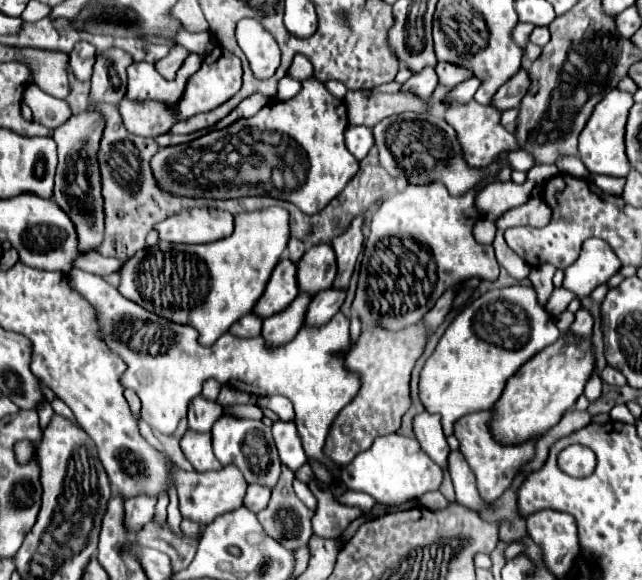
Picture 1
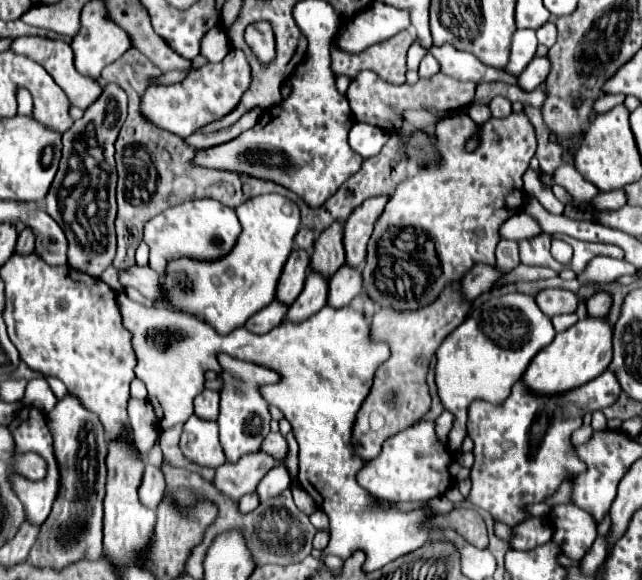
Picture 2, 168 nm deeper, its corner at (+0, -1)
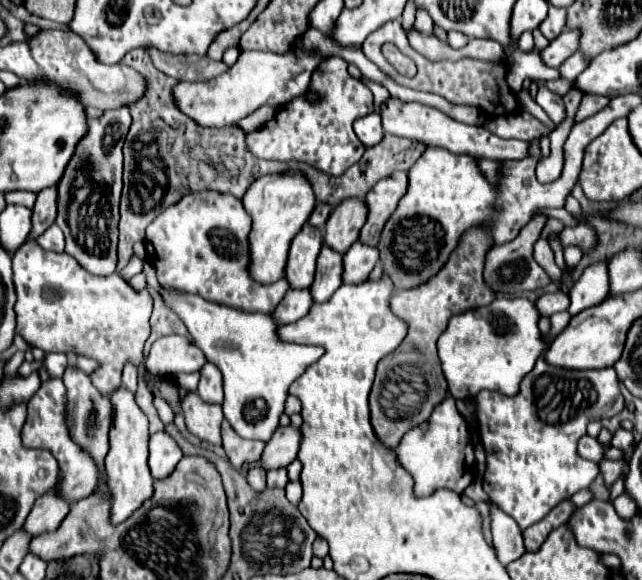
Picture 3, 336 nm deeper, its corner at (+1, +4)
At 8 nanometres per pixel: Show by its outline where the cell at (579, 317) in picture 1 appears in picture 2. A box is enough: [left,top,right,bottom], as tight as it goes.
[587,291,613,317]

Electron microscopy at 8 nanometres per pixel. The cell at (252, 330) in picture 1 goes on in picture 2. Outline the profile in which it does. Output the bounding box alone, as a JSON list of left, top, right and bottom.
[245,299,289,333]

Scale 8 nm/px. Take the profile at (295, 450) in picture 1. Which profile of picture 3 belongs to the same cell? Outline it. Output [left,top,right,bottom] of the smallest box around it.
[222,422,264,470]

